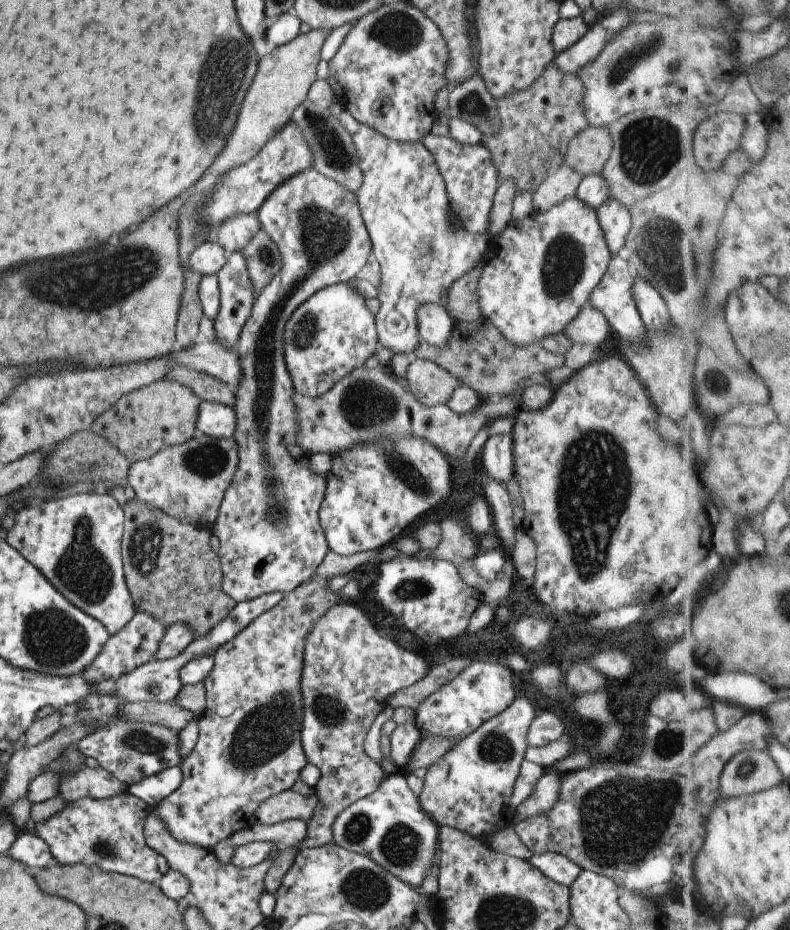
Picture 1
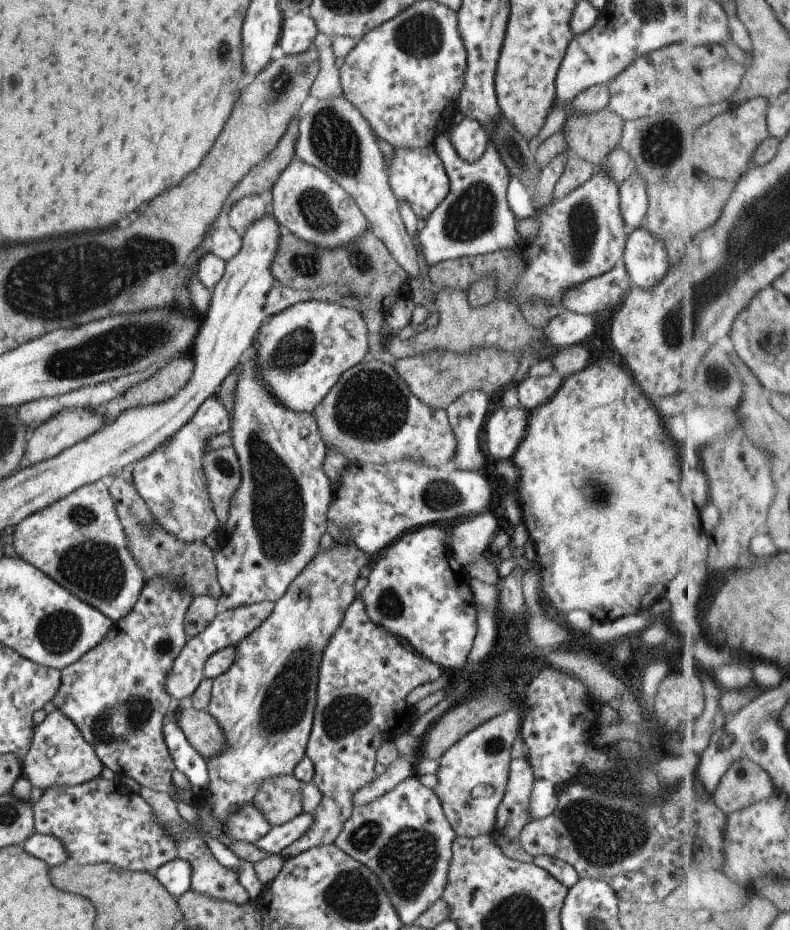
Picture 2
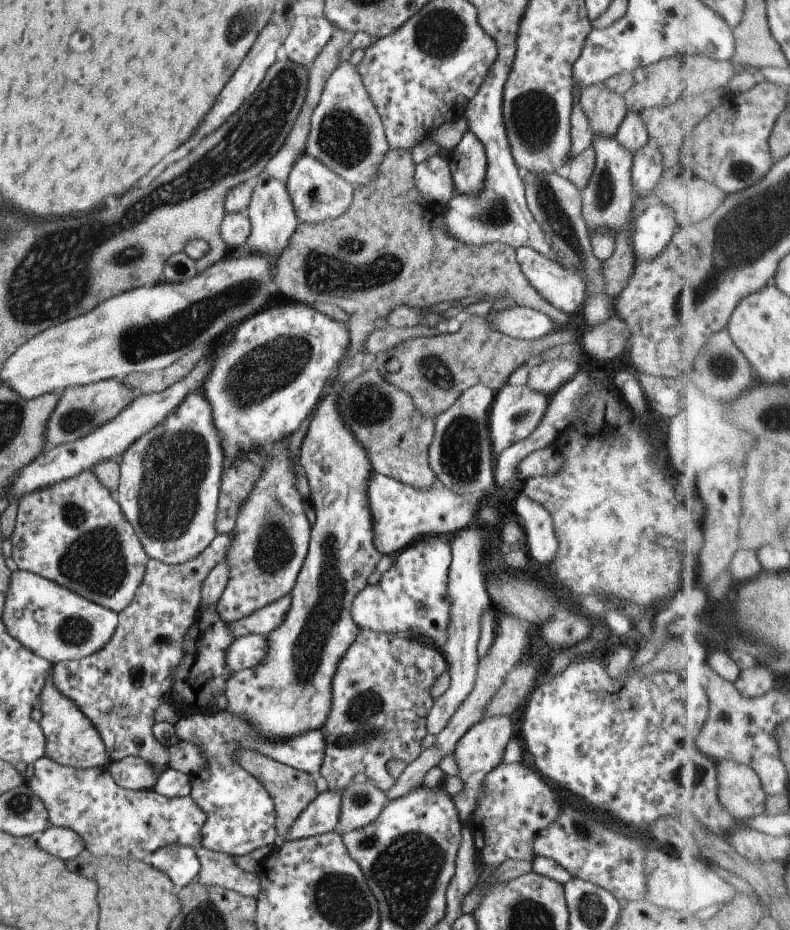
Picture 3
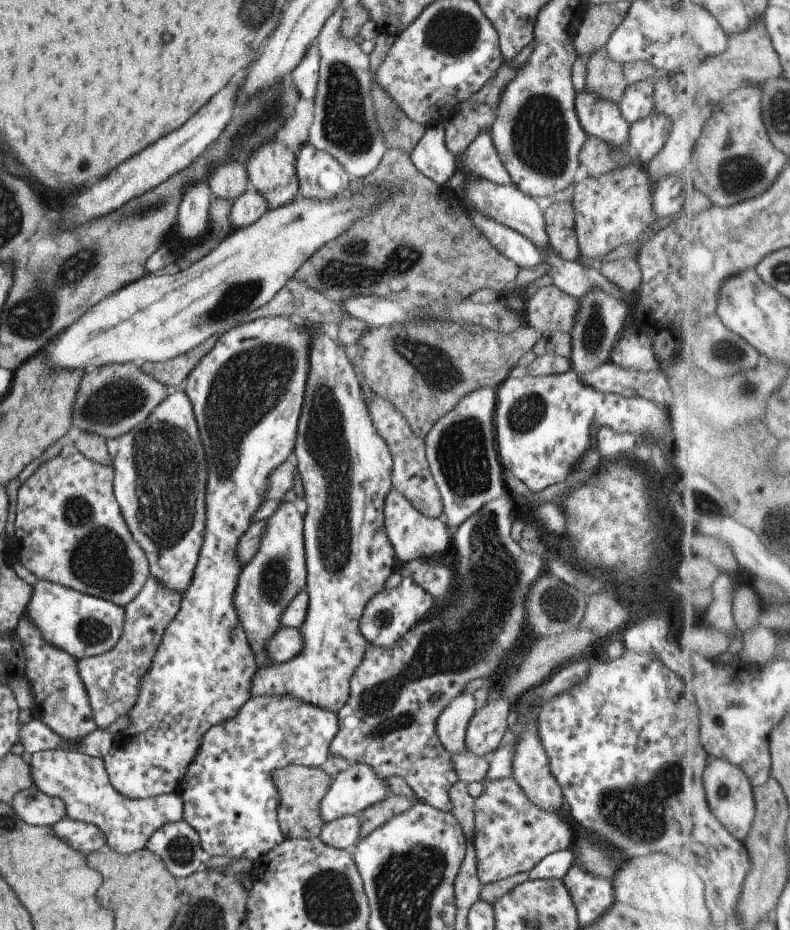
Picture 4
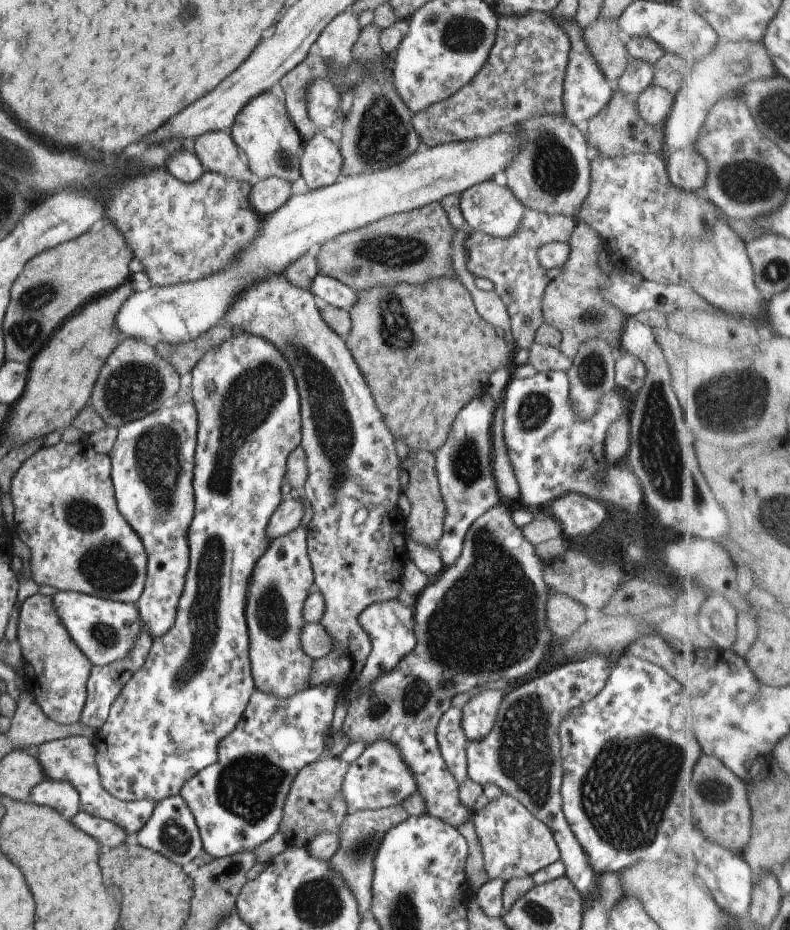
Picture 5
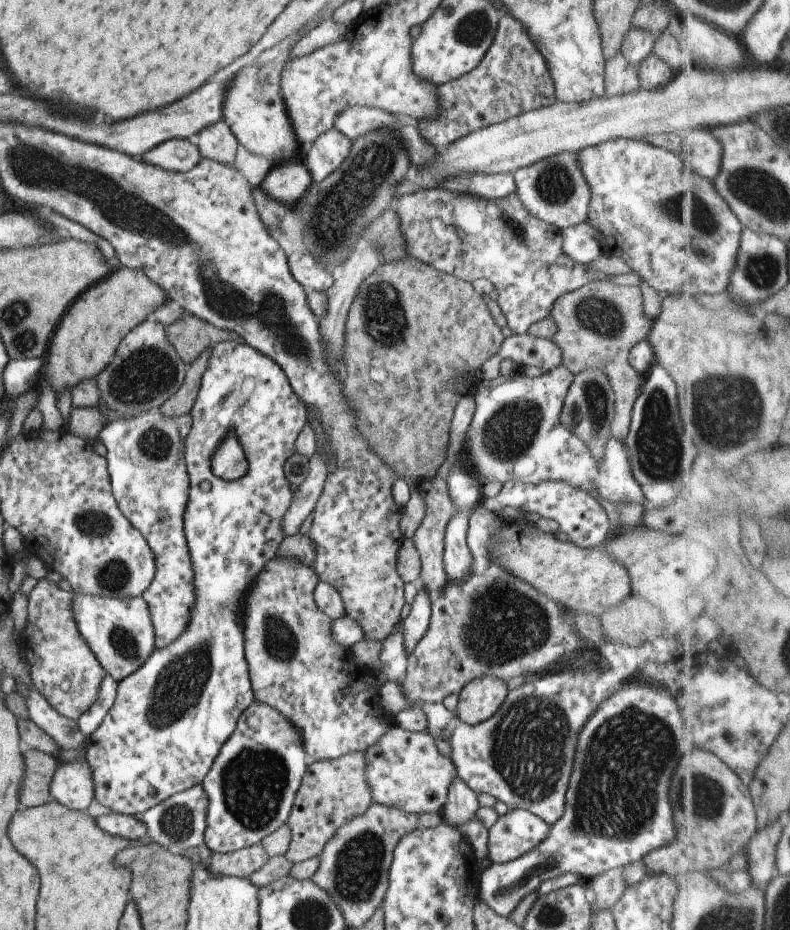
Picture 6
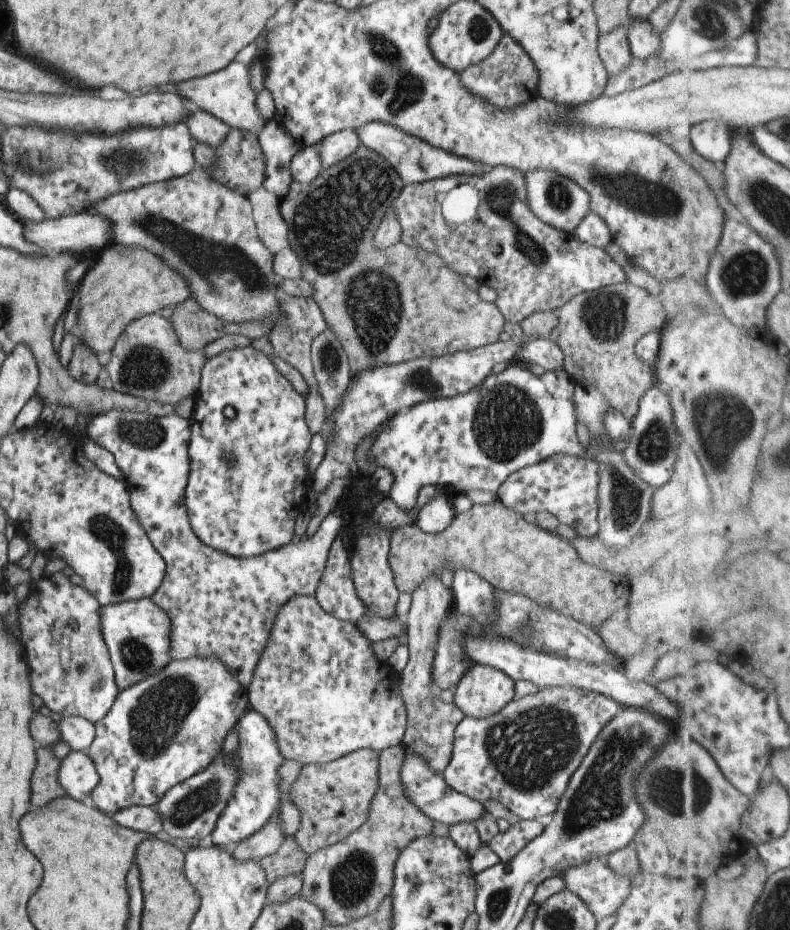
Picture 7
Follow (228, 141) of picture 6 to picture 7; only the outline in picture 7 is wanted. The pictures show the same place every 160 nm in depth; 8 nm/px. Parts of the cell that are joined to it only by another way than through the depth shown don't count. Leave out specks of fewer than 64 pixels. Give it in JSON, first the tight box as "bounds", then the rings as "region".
{"bounds":[184,108,230,149],"region":[[[198,108],[191,111],[184,124],[194,141],[204,143],[213,149],[223,142],[223,138],[230,130],[221,120]]]}

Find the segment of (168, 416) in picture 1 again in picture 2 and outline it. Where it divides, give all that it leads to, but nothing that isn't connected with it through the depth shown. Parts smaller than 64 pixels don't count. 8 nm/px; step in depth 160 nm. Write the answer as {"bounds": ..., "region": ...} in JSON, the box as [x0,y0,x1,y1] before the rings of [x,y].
{"bounds":[99,353,193,425],"region":[[[190,353],[182,354],[179,358],[175,358],[173,362],[165,364],[161,370],[157,370],[147,380],[133,384],[131,388],[127,388],[117,398],[101,405],[99,408],[101,413],[100,421],[103,421],[103,425],[109,424],[123,410],[169,400],[171,396],[175,396],[191,380],[193,368]]]}

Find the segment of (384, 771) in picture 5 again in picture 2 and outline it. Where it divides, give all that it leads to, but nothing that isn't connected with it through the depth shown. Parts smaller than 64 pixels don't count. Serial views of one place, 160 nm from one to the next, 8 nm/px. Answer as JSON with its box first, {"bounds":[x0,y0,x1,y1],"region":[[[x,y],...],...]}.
{"bounds":[253,812,313,856],"region":[[[305,812],[295,816],[292,820],[281,825],[273,825],[269,828],[267,834],[263,834],[259,840],[255,840],[253,844],[260,851],[263,850],[269,856],[279,855],[285,846],[289,846],[291,842],[295,842],[303,832],[309,830],[309,826],[313,824],[313,816],[311,813]]]}

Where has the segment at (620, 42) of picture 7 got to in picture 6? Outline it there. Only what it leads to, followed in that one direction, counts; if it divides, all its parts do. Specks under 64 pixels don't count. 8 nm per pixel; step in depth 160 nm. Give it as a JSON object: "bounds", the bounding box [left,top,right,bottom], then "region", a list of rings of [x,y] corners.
{"bounds":[604,50,639,98],"region":[[[620,50],[604,59],[604,94],[607,98],[619,93],[628,93],[639,88],[635,66],[621,54]]]}

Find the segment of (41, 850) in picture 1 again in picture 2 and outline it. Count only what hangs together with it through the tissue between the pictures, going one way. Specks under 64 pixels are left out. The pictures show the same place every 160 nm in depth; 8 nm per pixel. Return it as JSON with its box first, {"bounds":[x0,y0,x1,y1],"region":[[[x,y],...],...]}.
{"bounds":[20,833,68,868],"region":[[[33,833],[31,836],[27,836],[20,845],[23,852],[45,862],[49,868],[68,860],[61,842],[55,840],[53,836],[41,836],[41,834]]]}

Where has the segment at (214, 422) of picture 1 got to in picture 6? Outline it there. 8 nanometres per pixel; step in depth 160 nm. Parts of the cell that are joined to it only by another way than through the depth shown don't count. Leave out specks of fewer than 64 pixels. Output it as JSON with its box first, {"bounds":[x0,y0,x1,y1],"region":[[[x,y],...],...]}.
{"bounds":[96,409,195,648],"region":[[[157,409],[127,418],[115,418],[105,423],[96,439],[105,447],[106,469],[112,495],[121,514],[143,535],[154,554],[156,571],[150,585],[142,592],[154,630],[154,648],[170,645],[187,628],[190,610],[195,604],[192,578],[194,570],[183,530],[183,511],[188,497],[188,476],[185,468],[184,440],[192,420],[189,414],[178,417],[161,416]]]}

